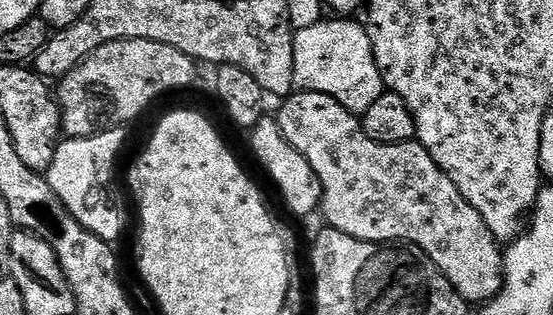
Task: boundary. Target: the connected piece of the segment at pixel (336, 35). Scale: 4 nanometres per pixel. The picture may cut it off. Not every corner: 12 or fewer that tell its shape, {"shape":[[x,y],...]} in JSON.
{"shape":[[322,19],[293,36],[297,91],[362,115],[385,90],[366,28]]}

